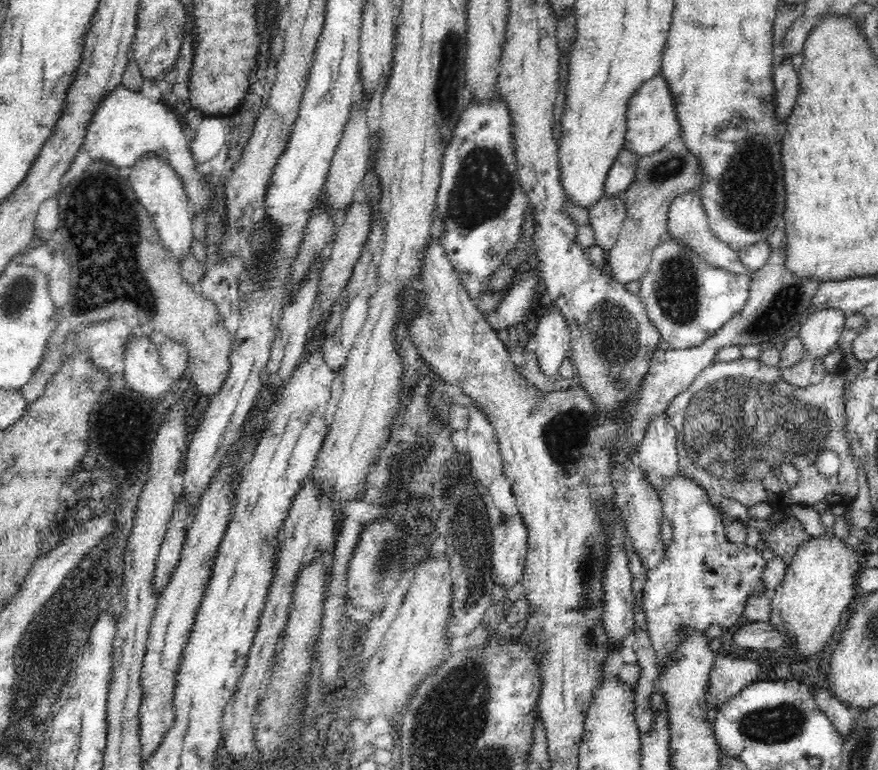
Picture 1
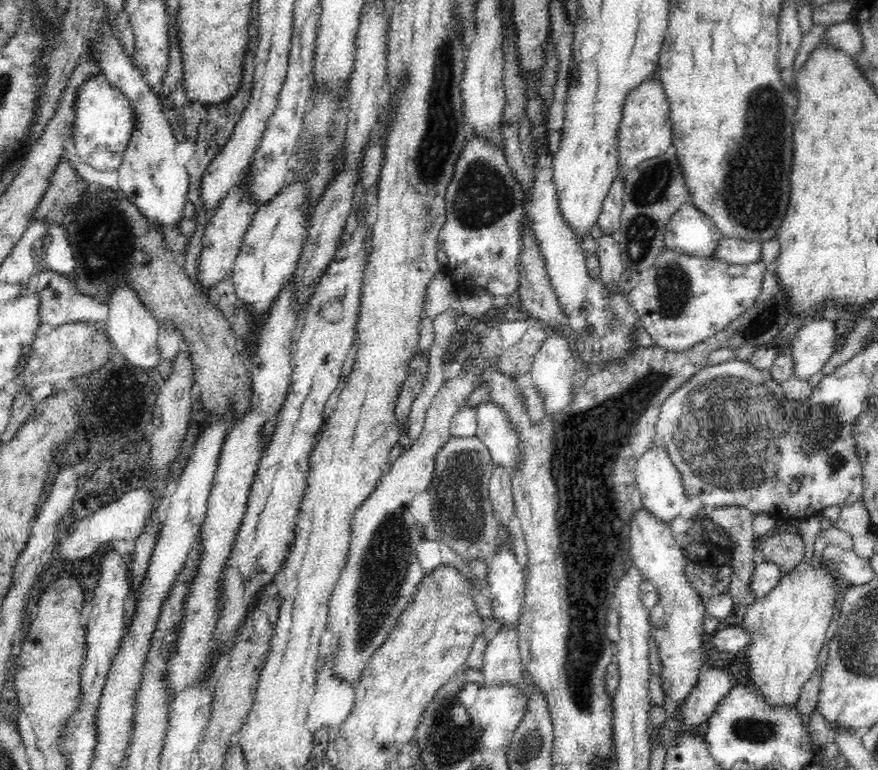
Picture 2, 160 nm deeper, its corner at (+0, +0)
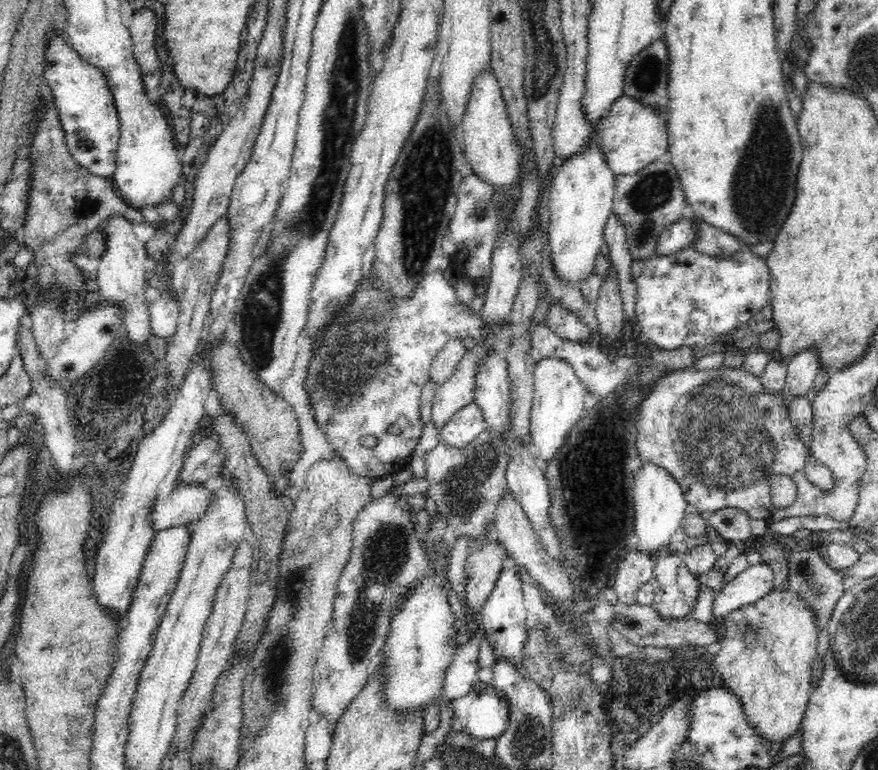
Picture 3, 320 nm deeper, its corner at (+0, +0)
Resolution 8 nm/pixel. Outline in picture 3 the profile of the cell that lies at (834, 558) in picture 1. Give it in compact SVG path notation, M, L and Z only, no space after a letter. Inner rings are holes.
M787 582L784 588L773 589L760 600L741 606L724 617L718 642L720 648L711 662L711 671L715 672L715 676L722 681L726 689L739 698L746 721L750 723L750 727L758 730L766 745L782 745L799 730L814 689L810 676L814 676L812 666L817 658L819 632L814 610L803 598L787 589Z

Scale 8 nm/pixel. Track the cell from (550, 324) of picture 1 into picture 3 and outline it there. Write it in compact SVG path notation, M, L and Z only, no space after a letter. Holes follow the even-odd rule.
M542 358L533 373L535 391L530 411L529 433L538 450L538 458L550 462L566 444L568 434L584 418L585 386L576 377L574 368L561 358Z

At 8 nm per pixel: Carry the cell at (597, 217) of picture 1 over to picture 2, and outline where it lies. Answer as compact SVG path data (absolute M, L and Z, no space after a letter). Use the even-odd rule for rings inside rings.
M606 232L596 233L598 243L597 256L600 262L600 281L602 281L606 295L621 291L619 284L622 274L625 272L624 262L622 261L622 250L612 235Z

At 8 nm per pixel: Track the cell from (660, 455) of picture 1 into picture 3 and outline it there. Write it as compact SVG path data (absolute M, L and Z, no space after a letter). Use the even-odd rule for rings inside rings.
M645 461L635 476L633 501L635 511L633 532L638 538L636 551L648 555L657 550L658 546L669 544L670 538L681 527L682 519L689 510L689 504L679 482L662 466Z

